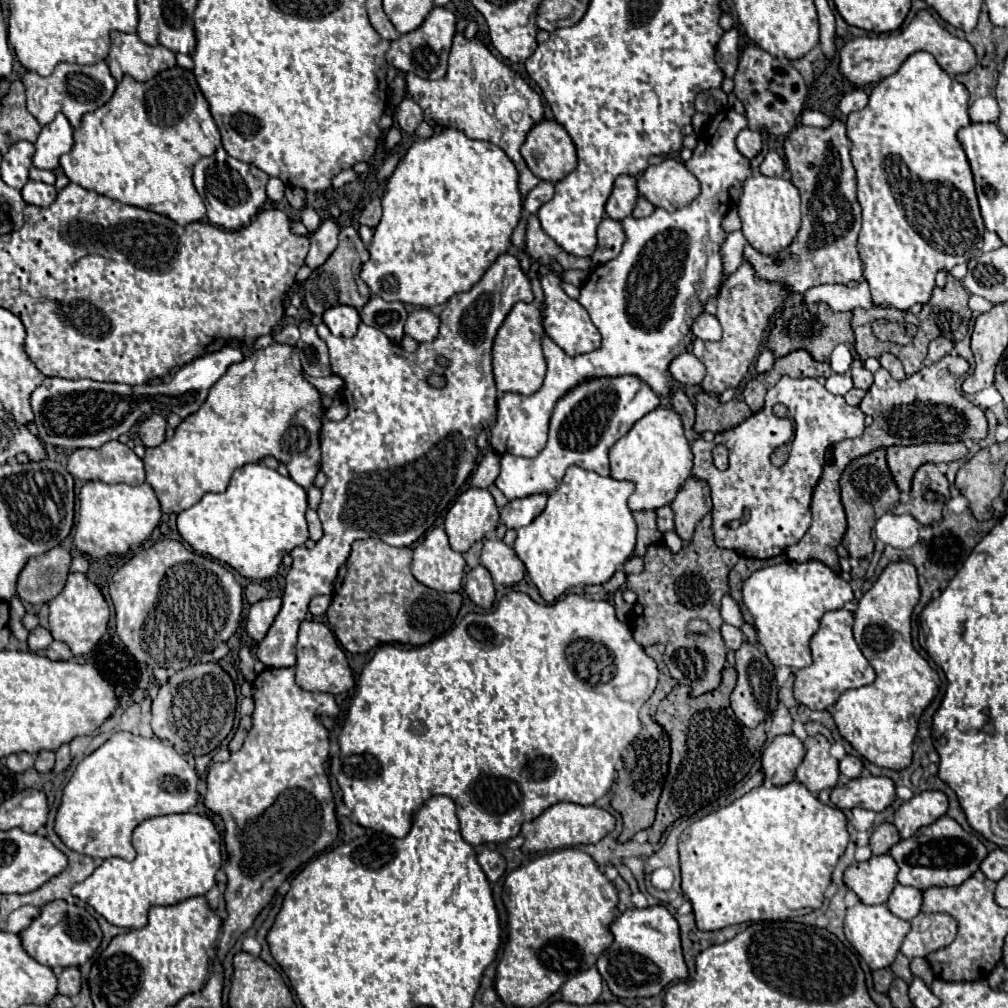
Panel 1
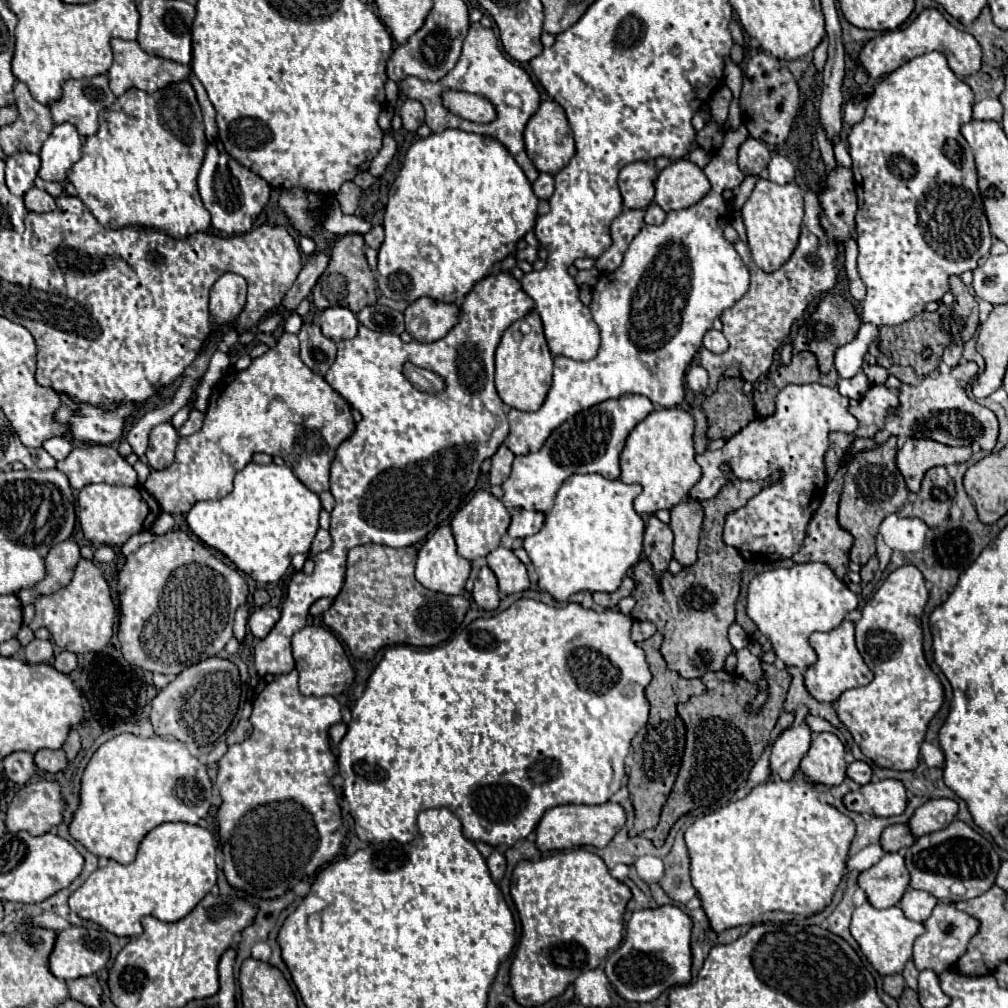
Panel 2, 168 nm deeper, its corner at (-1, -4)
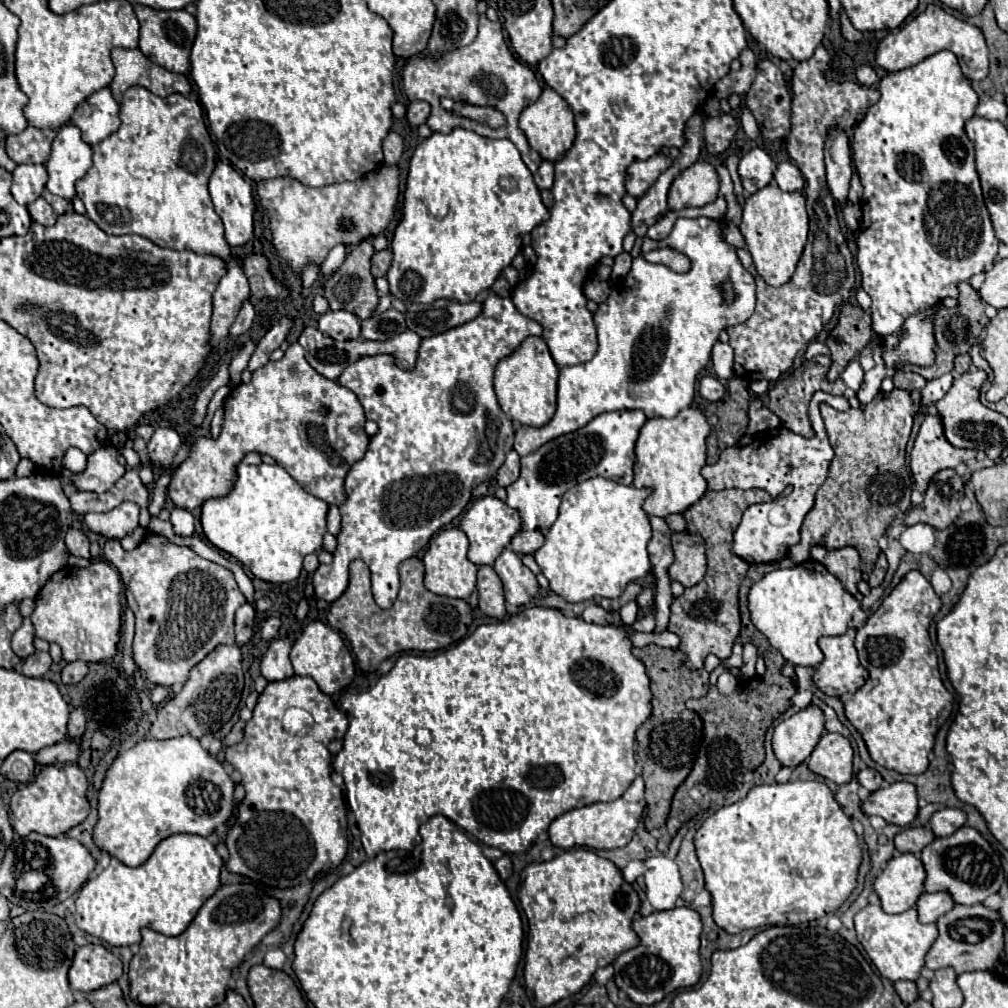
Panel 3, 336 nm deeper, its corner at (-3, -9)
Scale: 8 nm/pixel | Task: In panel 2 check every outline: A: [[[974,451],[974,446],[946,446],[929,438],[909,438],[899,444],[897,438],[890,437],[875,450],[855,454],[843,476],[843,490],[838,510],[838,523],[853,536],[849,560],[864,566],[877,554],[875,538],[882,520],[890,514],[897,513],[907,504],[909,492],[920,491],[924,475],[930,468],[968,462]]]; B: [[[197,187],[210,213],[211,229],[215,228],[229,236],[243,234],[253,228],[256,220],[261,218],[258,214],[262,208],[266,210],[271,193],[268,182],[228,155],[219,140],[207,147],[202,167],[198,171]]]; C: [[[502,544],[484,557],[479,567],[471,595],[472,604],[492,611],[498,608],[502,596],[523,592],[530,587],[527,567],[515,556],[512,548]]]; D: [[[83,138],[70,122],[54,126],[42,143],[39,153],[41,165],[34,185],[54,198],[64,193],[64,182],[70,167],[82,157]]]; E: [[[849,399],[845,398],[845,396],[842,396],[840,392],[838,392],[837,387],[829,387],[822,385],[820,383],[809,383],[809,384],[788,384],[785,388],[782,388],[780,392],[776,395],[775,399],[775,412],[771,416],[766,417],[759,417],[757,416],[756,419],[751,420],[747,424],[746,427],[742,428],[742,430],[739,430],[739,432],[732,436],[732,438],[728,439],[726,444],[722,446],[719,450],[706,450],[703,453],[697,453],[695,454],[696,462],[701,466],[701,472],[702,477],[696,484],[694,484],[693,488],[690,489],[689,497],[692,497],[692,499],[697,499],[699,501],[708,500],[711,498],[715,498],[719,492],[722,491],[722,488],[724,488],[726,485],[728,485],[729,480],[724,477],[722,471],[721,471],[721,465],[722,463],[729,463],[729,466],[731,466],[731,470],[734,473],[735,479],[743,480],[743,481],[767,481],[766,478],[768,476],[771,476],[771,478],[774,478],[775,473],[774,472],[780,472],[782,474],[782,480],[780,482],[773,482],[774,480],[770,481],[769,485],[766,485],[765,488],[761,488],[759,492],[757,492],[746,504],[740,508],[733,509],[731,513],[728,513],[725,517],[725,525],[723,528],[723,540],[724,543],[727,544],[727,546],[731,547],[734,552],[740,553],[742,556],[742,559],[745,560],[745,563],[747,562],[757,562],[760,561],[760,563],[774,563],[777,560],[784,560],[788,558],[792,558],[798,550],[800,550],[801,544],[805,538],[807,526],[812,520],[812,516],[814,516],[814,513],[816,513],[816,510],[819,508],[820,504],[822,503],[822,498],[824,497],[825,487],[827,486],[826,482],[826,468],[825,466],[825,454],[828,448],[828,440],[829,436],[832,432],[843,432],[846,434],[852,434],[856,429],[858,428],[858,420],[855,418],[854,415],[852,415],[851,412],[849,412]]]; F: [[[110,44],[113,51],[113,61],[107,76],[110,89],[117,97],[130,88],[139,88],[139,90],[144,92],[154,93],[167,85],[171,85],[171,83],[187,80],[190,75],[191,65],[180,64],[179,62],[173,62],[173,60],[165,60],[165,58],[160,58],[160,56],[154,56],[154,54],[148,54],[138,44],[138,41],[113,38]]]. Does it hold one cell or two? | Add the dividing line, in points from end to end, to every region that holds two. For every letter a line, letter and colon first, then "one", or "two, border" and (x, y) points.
A: two, border (898, 443), (894, 463), (909, 491)
B: one
C: two, border (483, 562), (495, 576), (498, 592), (501, 596)
D: two, border (37, 177), (47, 181), (63, 183)
E: one
F: one

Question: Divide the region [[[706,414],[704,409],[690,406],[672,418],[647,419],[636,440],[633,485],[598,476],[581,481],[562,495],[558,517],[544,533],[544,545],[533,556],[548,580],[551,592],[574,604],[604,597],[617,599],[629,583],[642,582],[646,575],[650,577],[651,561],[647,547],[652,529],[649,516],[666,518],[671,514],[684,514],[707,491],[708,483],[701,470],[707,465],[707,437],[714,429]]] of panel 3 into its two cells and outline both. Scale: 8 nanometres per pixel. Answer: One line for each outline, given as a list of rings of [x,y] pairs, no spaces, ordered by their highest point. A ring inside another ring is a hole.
[[[690,406],[672,418],[647,419],[640,429],[635,446],[633,486],[649,488],[643,503],[648,516],[666,518],[671,514],[684,514],[706,493],[708,483],[701,470],[707,465],[707,437],[714,431],[706,414],[704,409]]]
[[[598,476],[581,481],[562,495],[558,517],[544,533],[544,545],[533,556],[548,580],[551,592],[574,604],[604,597],[617,599],[629,583],[642,582],[642,577],[646,575],[650,577],[651,561],[647,547],[652,529],[649,516],[643,508],[649,492],[649,488],[625,485]]]

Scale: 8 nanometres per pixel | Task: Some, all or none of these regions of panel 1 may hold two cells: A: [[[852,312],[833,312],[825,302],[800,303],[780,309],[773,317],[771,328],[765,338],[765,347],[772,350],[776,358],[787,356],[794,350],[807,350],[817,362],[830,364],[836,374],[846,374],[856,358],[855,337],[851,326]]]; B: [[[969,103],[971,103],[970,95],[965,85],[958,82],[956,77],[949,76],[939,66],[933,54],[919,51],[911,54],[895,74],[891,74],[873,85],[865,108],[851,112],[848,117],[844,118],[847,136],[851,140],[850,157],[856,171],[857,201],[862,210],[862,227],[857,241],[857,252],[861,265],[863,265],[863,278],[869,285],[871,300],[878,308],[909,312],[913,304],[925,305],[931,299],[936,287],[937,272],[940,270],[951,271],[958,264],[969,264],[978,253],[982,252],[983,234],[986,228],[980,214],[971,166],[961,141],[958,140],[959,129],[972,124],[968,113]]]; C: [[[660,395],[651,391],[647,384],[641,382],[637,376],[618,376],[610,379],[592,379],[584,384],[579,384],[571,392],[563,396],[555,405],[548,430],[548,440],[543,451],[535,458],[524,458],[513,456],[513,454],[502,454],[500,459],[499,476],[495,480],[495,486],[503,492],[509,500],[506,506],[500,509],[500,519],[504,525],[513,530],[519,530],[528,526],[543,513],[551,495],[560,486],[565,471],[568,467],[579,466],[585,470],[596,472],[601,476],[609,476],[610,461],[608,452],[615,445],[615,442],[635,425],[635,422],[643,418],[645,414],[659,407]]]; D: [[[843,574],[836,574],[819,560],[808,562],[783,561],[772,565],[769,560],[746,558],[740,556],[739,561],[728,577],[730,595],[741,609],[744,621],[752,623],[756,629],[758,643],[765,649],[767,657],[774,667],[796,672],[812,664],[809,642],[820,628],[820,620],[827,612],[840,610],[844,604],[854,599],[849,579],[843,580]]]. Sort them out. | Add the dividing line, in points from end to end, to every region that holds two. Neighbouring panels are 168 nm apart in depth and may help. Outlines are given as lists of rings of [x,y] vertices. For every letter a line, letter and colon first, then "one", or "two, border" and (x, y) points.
A: two, border (853, 352), (844, 343), (839, 343), (830, 352), (828, 362)
B: one
C: two, border (548, 494), (534, 493), (509, 501)
D: two, border (769, 564), (758, 568), (741, 585), (741, 600), (750, 613), (753, 623)

